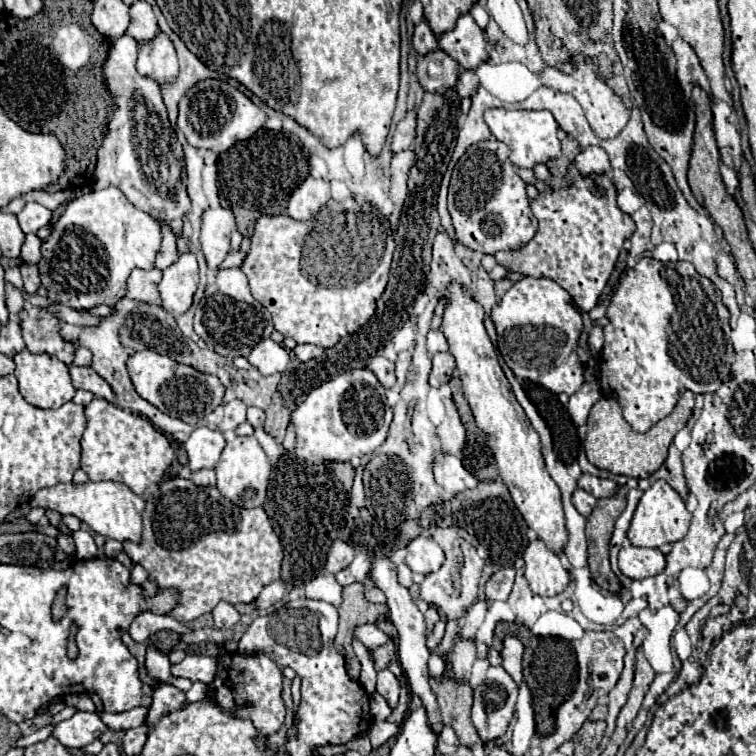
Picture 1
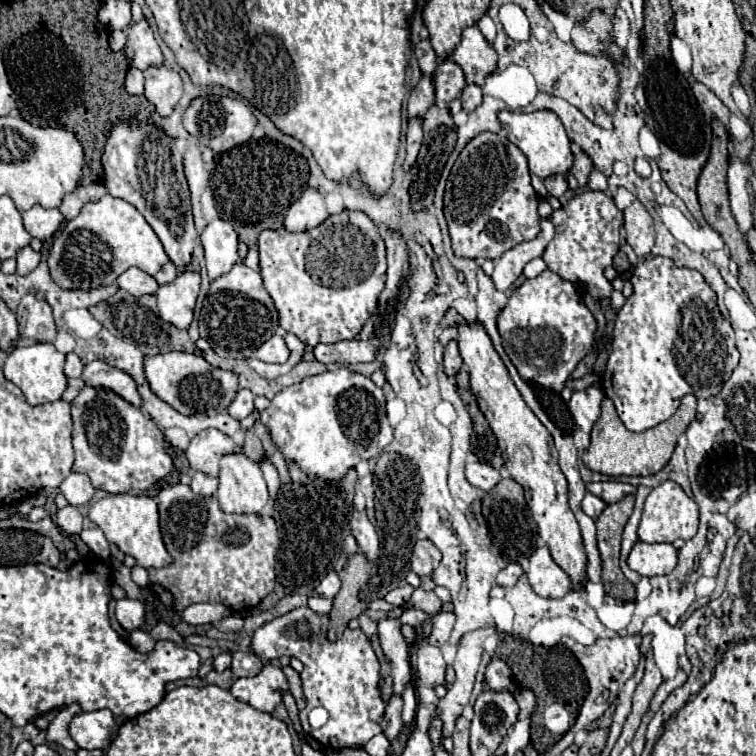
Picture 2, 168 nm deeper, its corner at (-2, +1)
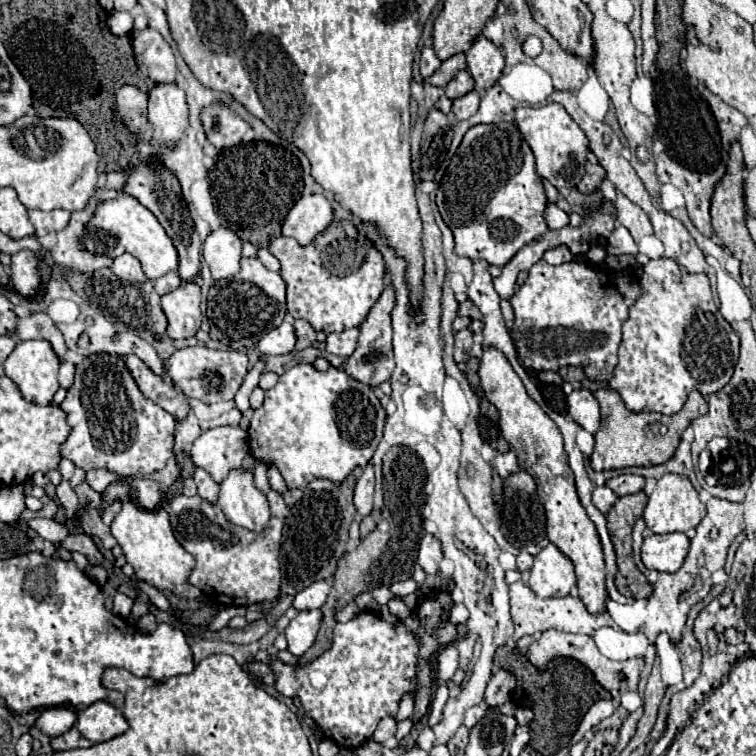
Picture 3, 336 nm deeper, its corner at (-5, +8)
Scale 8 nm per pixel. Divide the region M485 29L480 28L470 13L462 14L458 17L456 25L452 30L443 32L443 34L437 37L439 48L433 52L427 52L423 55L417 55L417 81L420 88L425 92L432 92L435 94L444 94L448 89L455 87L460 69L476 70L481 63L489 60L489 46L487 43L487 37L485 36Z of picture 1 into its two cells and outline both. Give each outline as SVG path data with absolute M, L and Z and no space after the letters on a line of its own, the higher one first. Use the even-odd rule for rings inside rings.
M466 13L458 17L452 30L439 35L437 42L443 52L458 62L460 69L476 70L481 63L489 60L489 46L485 35L485 29L476 24L470 13Z
M439 47L433 52L427 52L423 55L417 55L417 81L420 88L425 92L432 92L435 94L444 94L448 89L455 87L460 67L458 62L452 57L448 56L446 52L443 52Z

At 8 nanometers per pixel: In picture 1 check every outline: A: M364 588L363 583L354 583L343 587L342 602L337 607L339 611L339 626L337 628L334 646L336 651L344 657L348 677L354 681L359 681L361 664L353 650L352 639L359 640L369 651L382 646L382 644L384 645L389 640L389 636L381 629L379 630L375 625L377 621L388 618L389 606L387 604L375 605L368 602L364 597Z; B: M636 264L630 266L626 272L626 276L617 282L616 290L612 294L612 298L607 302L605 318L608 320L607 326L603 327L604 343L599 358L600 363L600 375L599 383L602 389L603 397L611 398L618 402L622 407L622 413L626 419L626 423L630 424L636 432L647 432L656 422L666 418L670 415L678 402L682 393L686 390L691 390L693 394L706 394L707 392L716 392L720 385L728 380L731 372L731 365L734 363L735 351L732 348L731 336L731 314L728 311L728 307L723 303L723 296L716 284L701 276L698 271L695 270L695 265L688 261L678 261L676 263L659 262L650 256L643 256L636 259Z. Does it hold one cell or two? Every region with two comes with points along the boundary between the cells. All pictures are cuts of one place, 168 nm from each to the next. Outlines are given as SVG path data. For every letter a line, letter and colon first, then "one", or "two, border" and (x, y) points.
A: two, border (374, 623), (369, 622), (359, 625), (352, 633), (353, 638)
B: one

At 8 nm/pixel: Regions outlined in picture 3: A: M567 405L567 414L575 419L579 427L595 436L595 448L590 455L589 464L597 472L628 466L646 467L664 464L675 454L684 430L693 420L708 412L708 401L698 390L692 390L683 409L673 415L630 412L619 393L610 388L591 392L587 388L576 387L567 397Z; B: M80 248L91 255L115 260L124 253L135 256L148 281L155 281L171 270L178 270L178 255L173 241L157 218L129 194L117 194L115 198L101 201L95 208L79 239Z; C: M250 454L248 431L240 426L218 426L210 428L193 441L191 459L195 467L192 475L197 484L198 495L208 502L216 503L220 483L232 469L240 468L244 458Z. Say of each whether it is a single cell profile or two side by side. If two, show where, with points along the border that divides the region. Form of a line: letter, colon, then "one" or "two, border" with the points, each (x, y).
A: two, border (594, 392), (593, 394), (599, 405), (599, 426), (594, 434)
B: one
C: two, border (196, 467), (202, 467), (219, 483)

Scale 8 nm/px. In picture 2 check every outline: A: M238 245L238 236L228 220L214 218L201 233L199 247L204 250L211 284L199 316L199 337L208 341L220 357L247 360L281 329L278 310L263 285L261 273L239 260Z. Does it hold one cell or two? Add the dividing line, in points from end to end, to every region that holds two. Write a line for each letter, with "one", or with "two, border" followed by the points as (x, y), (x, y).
A: two, border (240, 261), (229, 271), (211, 280)

